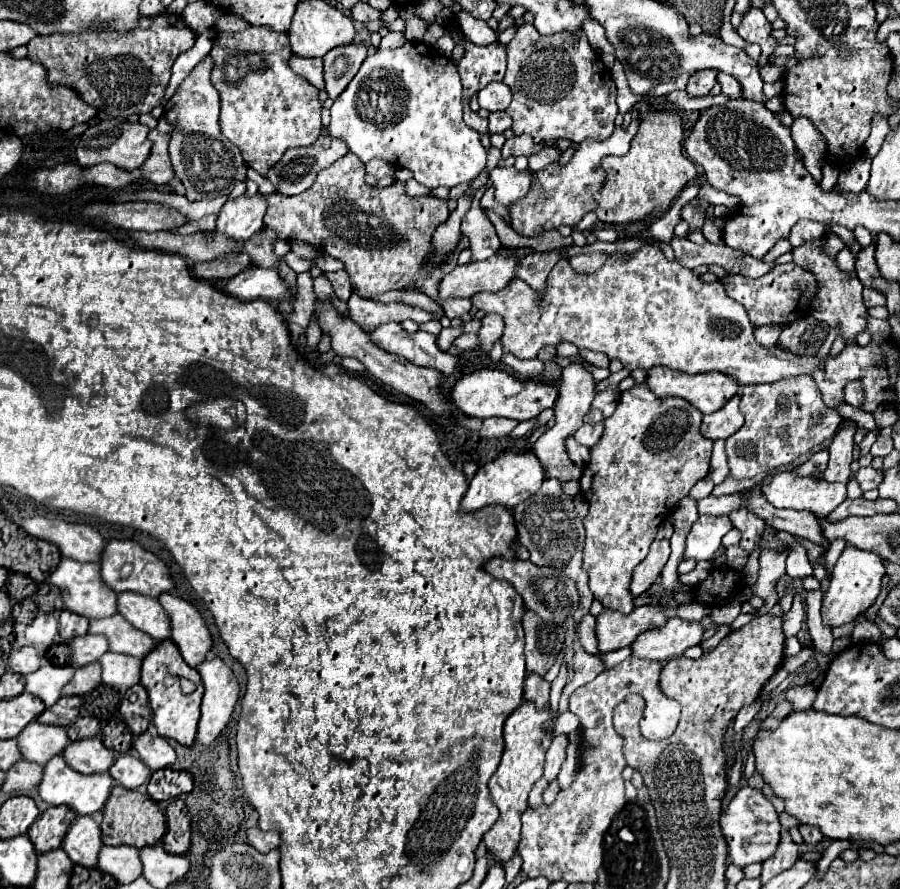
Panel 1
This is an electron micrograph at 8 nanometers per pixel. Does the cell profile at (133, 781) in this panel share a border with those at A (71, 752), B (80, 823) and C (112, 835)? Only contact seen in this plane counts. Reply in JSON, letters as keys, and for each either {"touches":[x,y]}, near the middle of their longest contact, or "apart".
{"A":{"touches":[114,763]},"B":"apart","C":{"touches":[125,786]}}

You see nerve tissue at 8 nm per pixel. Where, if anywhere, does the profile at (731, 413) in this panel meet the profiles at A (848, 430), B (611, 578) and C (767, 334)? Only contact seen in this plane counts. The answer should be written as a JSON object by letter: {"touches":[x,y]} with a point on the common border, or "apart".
{"A":"apart","B":{"touches":[701,432]},"C":"apart"}

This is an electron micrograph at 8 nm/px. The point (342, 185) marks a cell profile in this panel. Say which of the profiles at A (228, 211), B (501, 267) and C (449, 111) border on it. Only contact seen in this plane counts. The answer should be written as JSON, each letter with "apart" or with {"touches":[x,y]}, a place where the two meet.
{"A":{"touches":[266,209]},"B":{"touches":[441,280]},"C":{"touches":[357,156]}}

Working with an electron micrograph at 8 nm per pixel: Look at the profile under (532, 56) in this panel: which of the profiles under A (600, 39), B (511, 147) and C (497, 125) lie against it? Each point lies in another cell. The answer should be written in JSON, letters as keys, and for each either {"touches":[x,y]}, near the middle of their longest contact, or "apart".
{"A":{"touches":[590,44]},"B":{"touches":[530,136]},"C":{"touches":[511,117]}}

